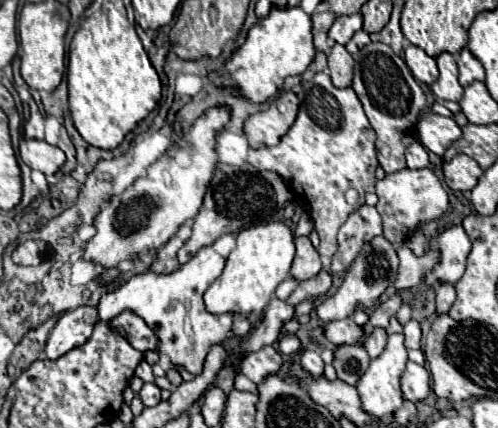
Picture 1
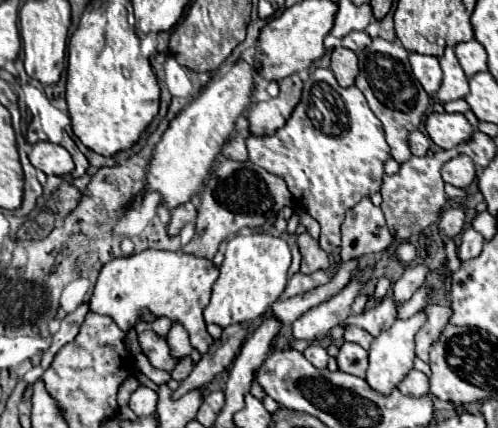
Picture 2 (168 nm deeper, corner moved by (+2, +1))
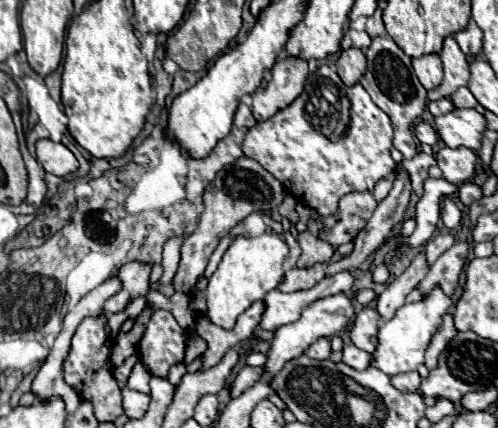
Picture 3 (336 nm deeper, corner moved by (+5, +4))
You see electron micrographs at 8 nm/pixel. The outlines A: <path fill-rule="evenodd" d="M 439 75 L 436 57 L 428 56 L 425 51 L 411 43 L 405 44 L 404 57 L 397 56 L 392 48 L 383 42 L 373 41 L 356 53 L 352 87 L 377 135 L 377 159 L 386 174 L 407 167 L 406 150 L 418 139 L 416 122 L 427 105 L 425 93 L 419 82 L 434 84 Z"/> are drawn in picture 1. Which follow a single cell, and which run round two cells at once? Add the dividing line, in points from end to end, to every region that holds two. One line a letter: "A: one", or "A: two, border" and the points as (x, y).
A: two, border (404, 57), (404, 62), (419, 81)

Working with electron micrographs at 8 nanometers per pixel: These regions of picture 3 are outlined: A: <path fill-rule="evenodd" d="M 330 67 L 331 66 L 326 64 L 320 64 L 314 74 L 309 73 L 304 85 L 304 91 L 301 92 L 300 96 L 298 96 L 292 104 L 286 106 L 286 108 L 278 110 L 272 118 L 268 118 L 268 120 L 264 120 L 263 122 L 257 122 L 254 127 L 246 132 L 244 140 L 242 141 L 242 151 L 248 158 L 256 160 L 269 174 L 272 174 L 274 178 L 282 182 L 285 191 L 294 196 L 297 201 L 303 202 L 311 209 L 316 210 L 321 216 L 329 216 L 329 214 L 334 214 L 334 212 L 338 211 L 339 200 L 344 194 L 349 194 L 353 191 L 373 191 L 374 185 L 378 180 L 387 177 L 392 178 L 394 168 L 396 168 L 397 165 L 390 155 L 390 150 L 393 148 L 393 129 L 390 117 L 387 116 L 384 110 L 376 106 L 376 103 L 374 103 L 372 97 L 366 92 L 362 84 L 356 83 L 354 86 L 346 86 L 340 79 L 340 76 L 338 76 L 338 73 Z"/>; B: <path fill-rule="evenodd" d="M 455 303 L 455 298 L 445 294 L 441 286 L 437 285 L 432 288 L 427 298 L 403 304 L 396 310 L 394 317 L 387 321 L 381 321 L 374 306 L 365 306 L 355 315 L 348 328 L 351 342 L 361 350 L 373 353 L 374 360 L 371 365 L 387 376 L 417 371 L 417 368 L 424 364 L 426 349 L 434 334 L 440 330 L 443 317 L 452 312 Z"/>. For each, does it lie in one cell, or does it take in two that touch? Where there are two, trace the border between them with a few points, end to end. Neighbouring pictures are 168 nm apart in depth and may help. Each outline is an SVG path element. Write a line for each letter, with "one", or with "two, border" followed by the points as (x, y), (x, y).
A: one
B: two, border (382, 322), (378, 326), (376, 335), (377, 345), (372, 352)

